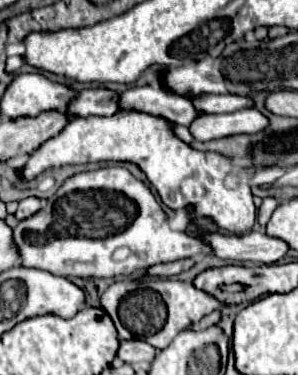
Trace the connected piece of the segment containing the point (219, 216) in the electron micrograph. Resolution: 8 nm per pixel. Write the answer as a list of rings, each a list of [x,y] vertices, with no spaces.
[[[120,111],[110,117],[74,117],[66,123],[66,127],[46,143],[42,143],[30,159],[20,167],[18,175],[22,181],[32,181],[40,173],[52,169],[52,167],[62,167],[62,165],[84,165],[84,163],[100,163],[100,161],[118,161],[118,163],[134,163],[138,165],[144,175],[148,177],[150,185],[158,191],[162,203],[172,209],[172,211],[186,211],[188,207],[194,209],[196,217],[210,219],[220,231],[242,235],[252,229],[256,223],[256,207],[254,207],[254,197],[248,187],[248,169],[232,172],[232,163],[228,157],[220,153],[202,153],[192,149],[190,145],[182,143],[176,139],[176,135],[170,131],[172,123],[164,121],[160,117],[152,117],[148,113],[138,113],[138,111]]]

